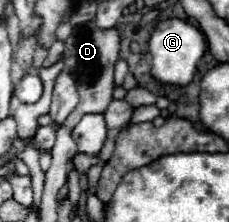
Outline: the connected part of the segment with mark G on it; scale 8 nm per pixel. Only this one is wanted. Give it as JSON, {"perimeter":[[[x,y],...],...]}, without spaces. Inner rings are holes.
{"perimeter":[[[168,18],[156,24],[156,28],[150,34],[148,40],[148,50],[152,54],[152,76],[164,84],[176,84],[176,86],[186,86],[196,72],[198,60],[202,58],[206,50],[204,34],[194,28],[192,24],[178,20],[178,18]]]}

